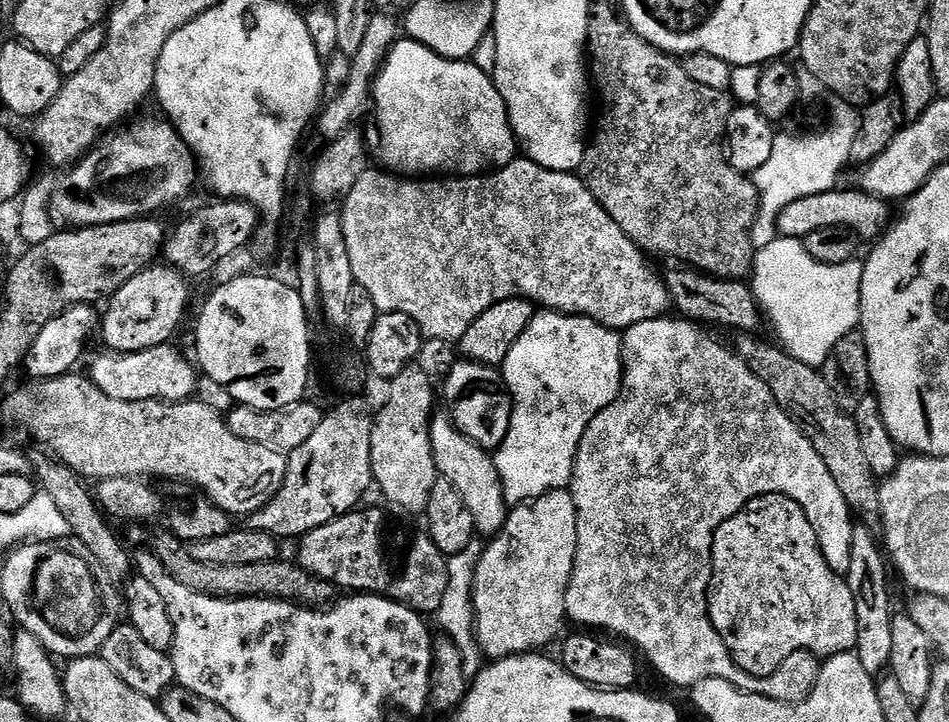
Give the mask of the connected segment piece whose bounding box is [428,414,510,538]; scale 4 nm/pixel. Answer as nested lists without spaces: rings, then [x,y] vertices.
[[[444,414],[433,415],[432,422],[428,425],[428,433],[436,471],[450,482],[450,486],[454,486],[454,490],[458,490],[462,502],[466,502],[466,507],[470,509],[470,514],[474,518],[477,533],[481,537],[484,535],[484,538],[491,538],[503,532],[504,524],[508,521],[510,505],[504,499],[502,482],[493,453],[470,442],[470,438],[462,435],[451,419]]]

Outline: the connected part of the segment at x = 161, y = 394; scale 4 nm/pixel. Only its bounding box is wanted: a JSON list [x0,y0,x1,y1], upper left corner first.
[86,343,197,402]

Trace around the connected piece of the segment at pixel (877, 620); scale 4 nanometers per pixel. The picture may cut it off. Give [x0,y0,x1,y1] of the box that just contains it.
[846,526,894,678]

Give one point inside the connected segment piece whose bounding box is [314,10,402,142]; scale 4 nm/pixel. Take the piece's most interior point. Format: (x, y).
(356, 101)

